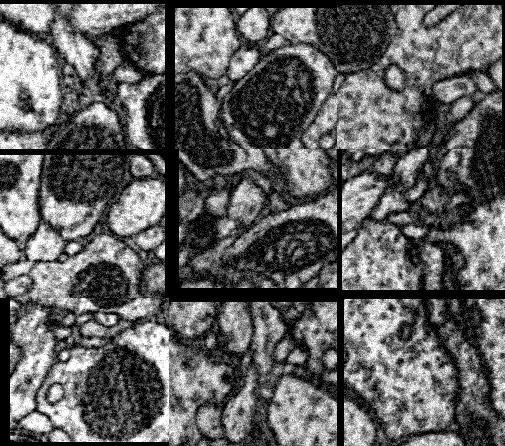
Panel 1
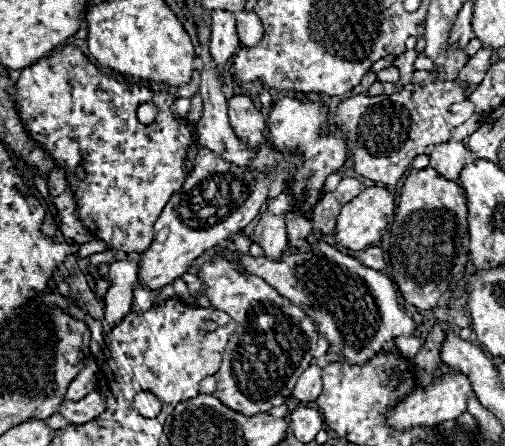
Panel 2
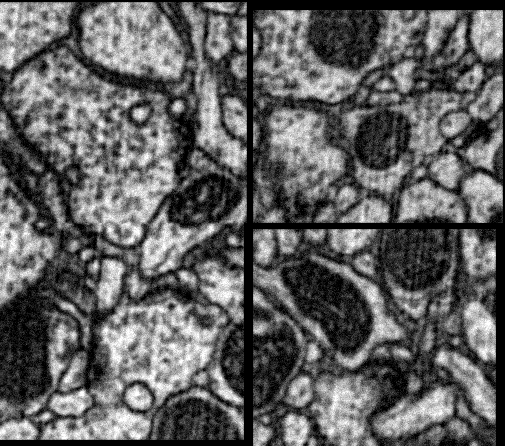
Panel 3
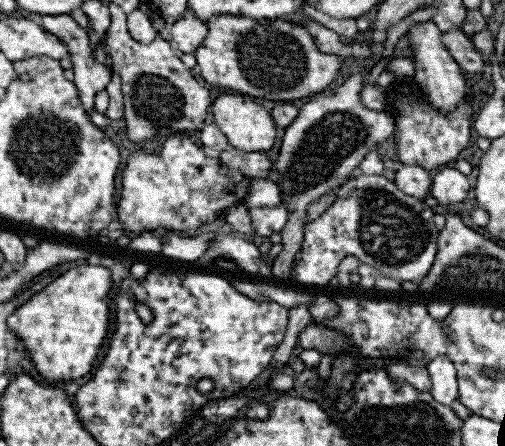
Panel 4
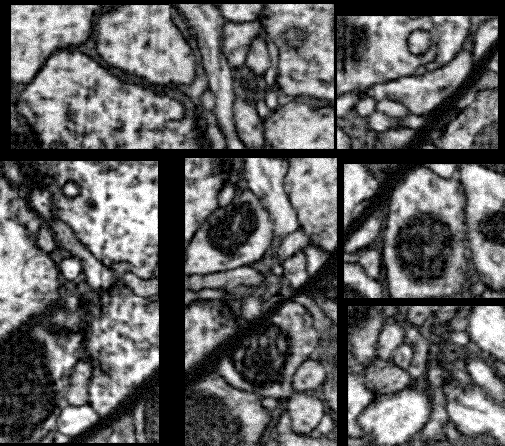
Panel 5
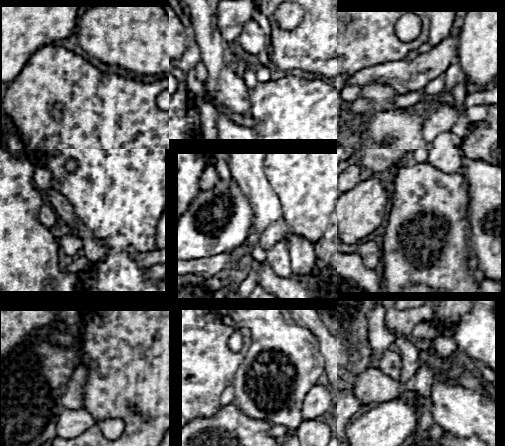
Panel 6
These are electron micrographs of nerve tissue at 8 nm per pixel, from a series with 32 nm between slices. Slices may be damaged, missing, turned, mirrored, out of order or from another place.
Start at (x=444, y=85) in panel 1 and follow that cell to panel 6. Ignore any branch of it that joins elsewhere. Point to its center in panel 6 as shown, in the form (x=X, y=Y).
(x=75, y=422)

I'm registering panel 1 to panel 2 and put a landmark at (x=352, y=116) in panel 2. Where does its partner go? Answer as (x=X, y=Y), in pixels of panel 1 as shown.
(x=140, y=298)

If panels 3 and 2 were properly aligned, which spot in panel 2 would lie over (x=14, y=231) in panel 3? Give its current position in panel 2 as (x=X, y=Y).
(x=23, y=238)

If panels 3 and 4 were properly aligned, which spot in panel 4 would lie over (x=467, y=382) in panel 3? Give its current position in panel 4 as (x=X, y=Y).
(x=402, y=9)

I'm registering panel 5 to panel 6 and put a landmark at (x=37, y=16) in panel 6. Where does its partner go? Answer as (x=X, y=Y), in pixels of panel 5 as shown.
(x=51, y=19)

